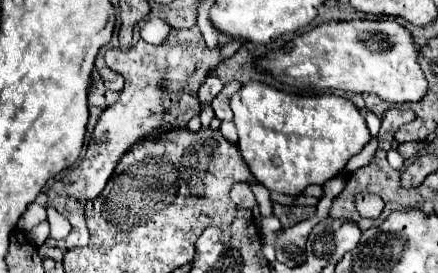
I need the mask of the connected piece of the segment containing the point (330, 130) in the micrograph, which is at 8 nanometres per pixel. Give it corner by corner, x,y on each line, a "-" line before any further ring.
249,82
231,98
231,110
239,136
237,146
249,172
269,192
285,196
299,196
311,184
323,186
371,140
365,118
343,96
307,98

